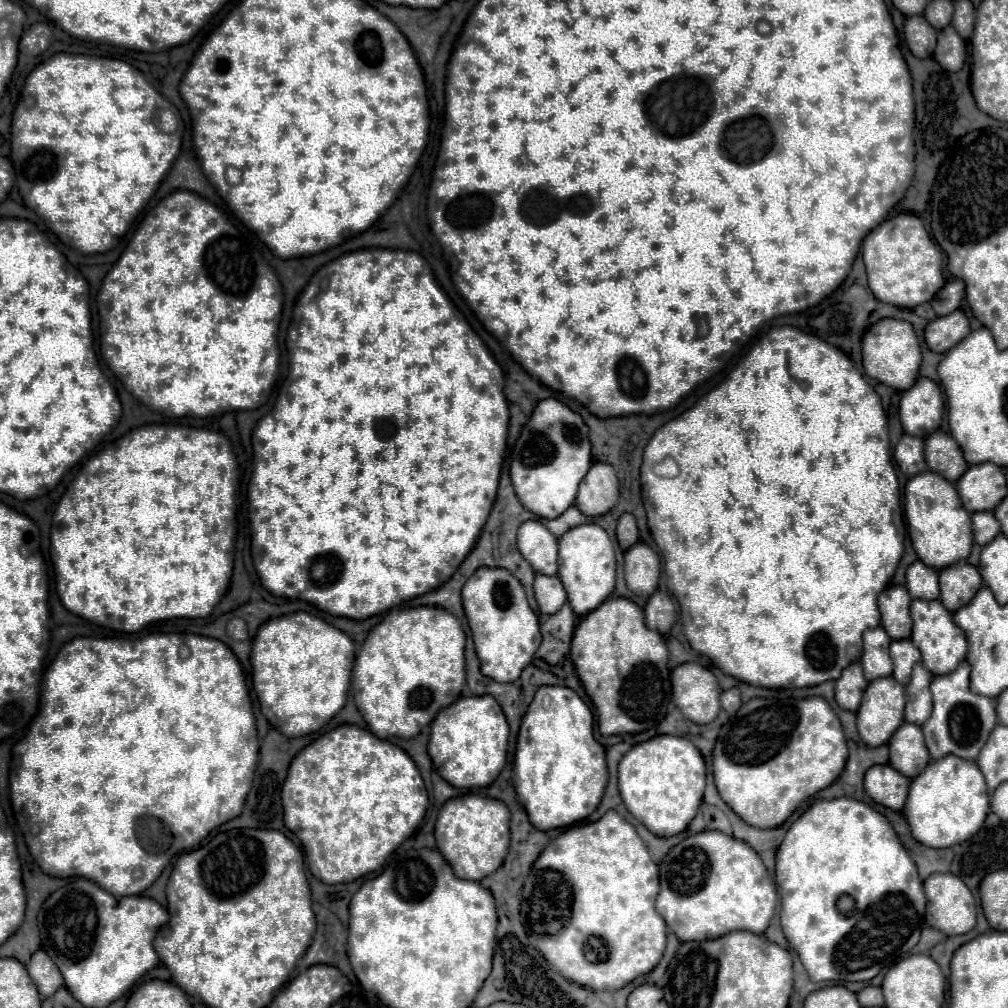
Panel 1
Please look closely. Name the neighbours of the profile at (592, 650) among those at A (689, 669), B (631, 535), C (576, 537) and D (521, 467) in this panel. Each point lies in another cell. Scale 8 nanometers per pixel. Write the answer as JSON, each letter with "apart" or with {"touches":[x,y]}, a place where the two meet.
{"A":{"touches":[670,685]},"B":"apart","C":{"touches":[596,607]},"D":"apart"}

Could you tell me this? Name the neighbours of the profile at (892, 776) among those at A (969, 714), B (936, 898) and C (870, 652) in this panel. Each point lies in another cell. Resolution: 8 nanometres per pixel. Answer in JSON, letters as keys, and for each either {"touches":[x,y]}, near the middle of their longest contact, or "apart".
{"A":"apart","B":"apart","C":"apart"}

